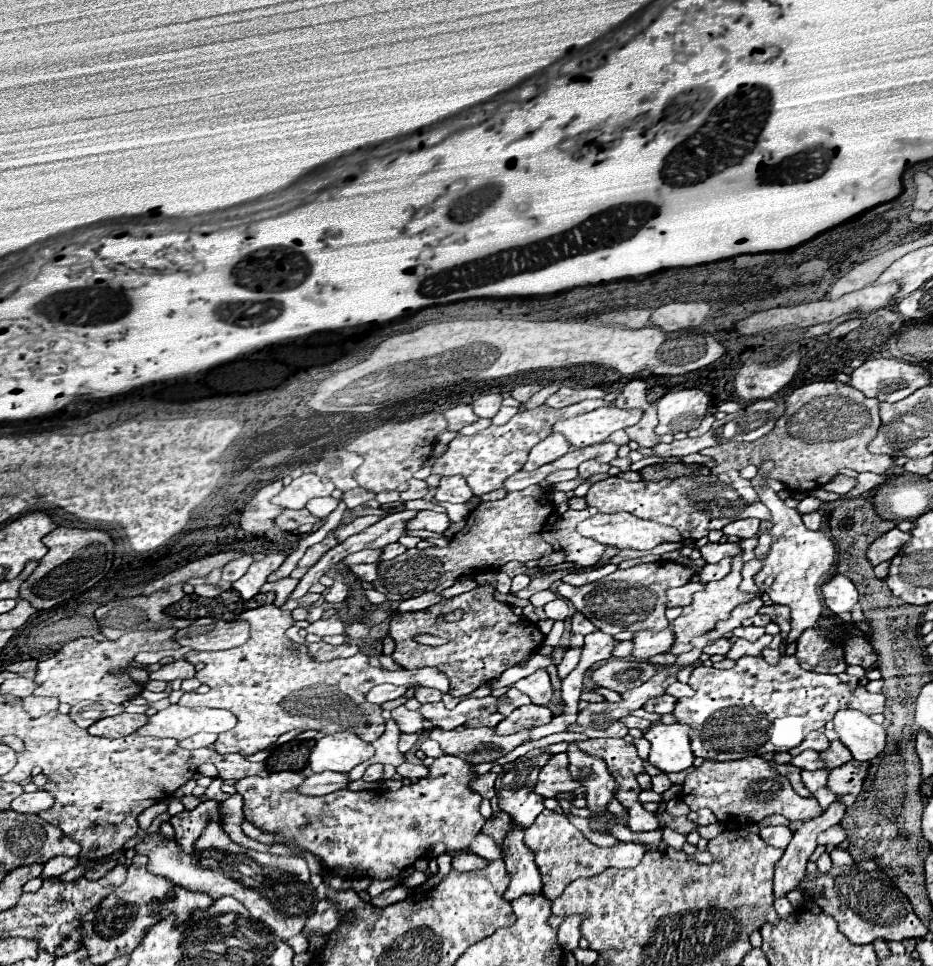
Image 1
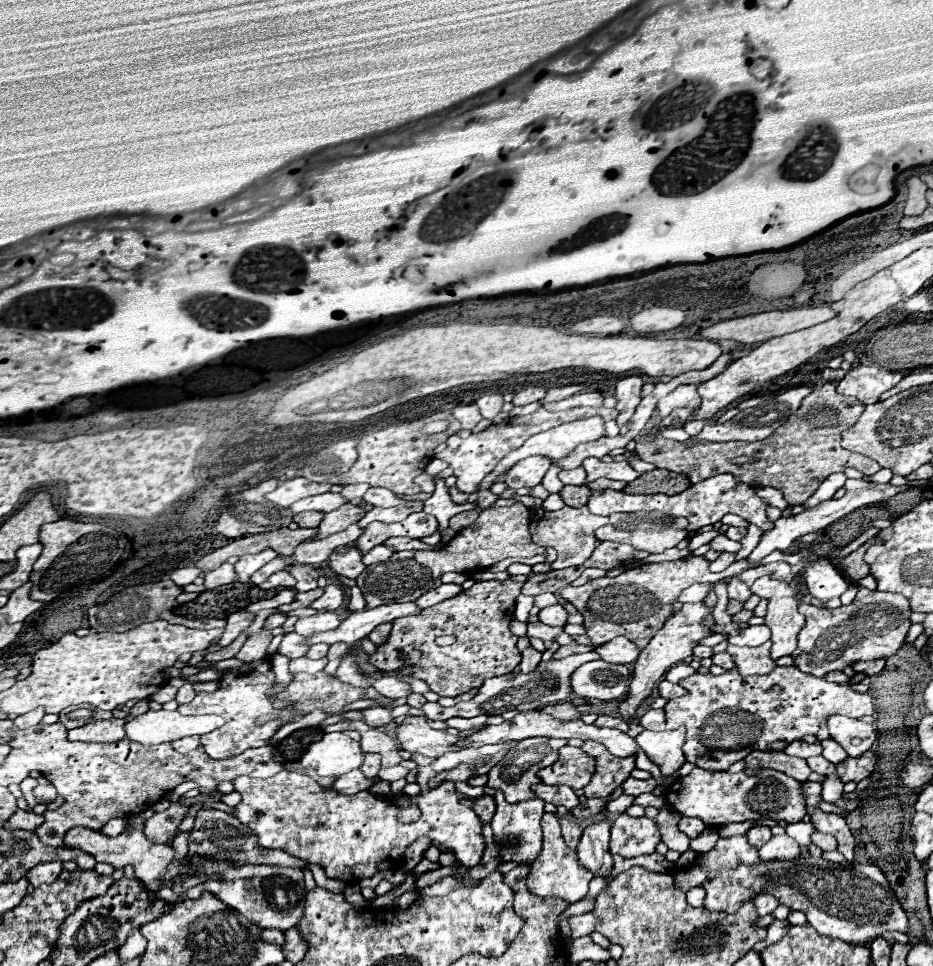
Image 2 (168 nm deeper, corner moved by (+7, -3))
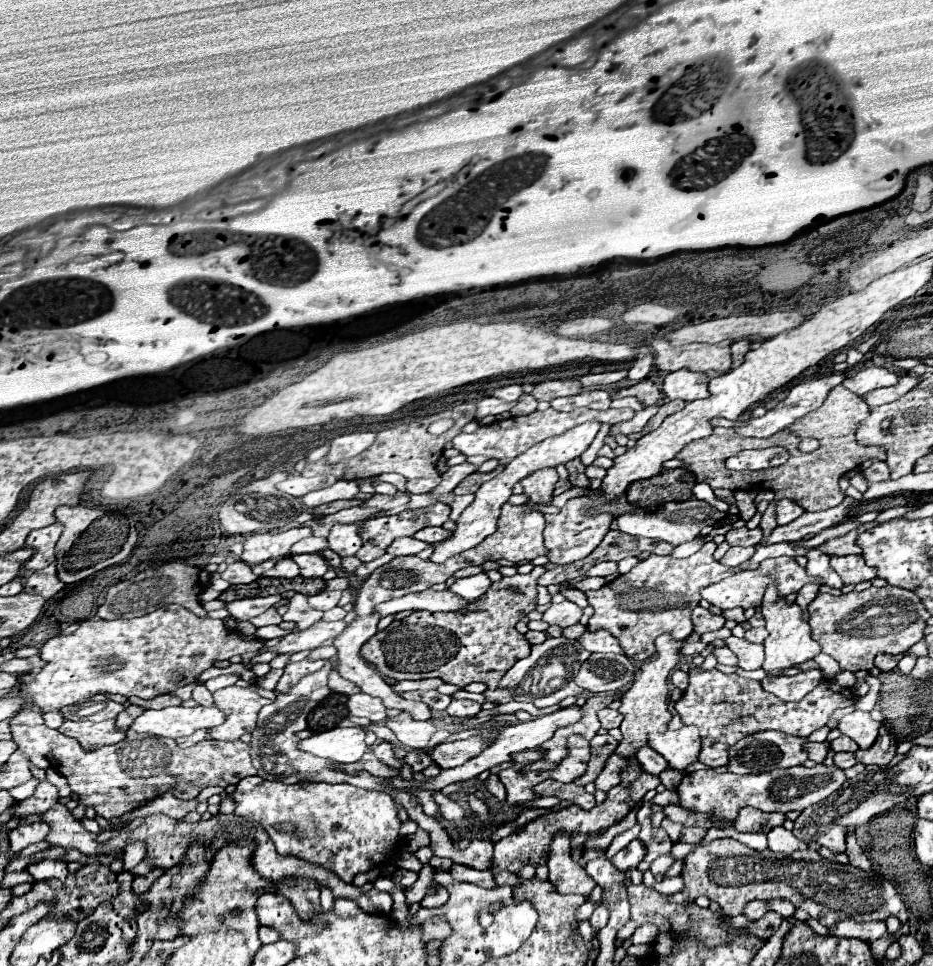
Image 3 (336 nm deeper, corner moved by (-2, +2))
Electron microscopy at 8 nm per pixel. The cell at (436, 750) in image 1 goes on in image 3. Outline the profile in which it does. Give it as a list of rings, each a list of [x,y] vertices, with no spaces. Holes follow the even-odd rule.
[[[409,752],[409,754],[405,756],[405,762],[411,764],[411,768],[413,768],[415,772],[425,770],[429,764],[433,764],[433,760],[431,760],[431,756],[429,756],[427,752]]]

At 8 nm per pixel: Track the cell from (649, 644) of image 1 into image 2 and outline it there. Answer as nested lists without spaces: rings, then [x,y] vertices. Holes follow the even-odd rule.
[[[616,637],[616,639],[596,647],[594,651],[600,655],[600,659],[604,659],[608,663],[634,663],[640,655],[640,649],[624,637]]]

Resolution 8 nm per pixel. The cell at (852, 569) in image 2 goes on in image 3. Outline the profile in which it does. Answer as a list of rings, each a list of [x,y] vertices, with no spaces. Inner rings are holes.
[[[853,554],[853,556],[843,556],[843,558],[831,558],[830,565],[833,570],[841,576],[841,580],[845,584],[857,584],[863,580],[873,580],[877,574],[871,566],[865,564],[861,554]]]

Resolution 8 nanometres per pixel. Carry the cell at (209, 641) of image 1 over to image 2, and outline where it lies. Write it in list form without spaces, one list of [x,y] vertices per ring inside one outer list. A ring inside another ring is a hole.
[[[238,611],[232,613],[230,617],[226,617],[226,629],[224,635],[220,639],[220,645],[230,645],[242,631],[248,629],[248,623],[252,621],[254,613],[246,613],[246,611]]]

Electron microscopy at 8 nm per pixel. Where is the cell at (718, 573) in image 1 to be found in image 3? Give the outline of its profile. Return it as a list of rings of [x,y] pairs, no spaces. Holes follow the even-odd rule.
[[[749,546],[749,548],[729,548],[729,552],[721,558],[723,564],[727,564],[729,568],[735,568],[739,564],[743,564],[745,560],[749,560],[755,552],[755,546]]]

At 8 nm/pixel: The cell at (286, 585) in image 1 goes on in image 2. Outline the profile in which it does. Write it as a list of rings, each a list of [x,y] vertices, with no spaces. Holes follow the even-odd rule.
[[[284,569],[284,571],[276,571],[274,575],[270,575],[260,587],[262,589],[272,589],[272,587],[294,587],[296,579]]]

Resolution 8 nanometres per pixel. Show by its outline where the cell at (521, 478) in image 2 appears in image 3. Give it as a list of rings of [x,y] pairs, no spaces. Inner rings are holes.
[[[543,468],[537,470],[533,474],[529,474],[527,478],[521,480],[523,484],[523,492],[529,494],[529,502],[525,504],[527,508],[533,508],[533,504],[547,504],[553,496],[551,492],[555,490],[555,482],[557,482],[557,472],[555,468]]]

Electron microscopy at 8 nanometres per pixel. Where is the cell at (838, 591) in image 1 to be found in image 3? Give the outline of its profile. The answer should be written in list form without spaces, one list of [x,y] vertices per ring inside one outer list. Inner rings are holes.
[[[811,550],[807,554],[807,574],[809,576],[815,576],[815,578],[821,578],[823,584],[831,586],[831,588],[843,588],[843,580],[837,576],[837,572],[829,566],[829,556],[821,554],[819,550]]]

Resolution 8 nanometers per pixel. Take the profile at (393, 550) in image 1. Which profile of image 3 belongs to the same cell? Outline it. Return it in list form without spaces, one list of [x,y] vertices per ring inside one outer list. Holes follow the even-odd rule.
[[[425,528],[425,530],[421,530],[421,532],[413,534],[413,536],[415,536],[417,540],[429,542],[429,544],[439,544],[439,542],[447,540],[451,534],[449,534],[447,530],[443,530],[443,528]]]

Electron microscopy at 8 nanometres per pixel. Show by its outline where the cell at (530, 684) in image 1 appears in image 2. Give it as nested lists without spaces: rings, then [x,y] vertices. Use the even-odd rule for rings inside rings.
[[[534,647],[524,649],[524,651],[522,651],[522,663],[520,663],[522,673],[530,673],[530,671],[534,671],[534,669],[538,667],[540,659],[542,659],[542,653],[540,653],[538,649],[534,649]]]

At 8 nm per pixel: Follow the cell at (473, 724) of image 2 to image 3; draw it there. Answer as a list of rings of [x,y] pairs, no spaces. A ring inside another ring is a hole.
[[[452,699],[446,711],[450,716],[474,717],[481,711],[481,704],[469,699]]]

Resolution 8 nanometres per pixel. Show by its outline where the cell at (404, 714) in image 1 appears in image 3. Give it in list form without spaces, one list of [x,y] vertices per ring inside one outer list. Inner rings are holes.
[[[363,692],[351,696],[347,706],[349,706],[351,716],[365,716],[375,724],[383,724],[387,720],[387,708],[383,706],[383,702],[379,698],[367,696]]]

